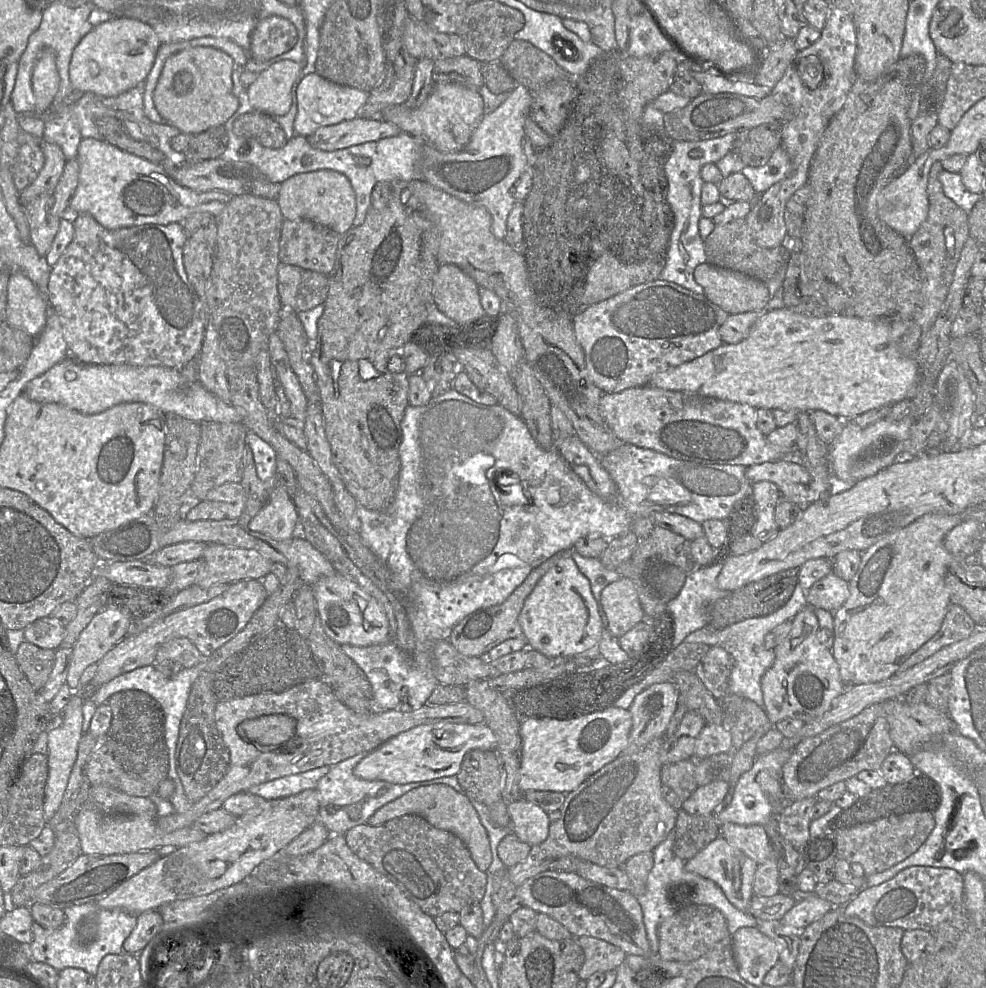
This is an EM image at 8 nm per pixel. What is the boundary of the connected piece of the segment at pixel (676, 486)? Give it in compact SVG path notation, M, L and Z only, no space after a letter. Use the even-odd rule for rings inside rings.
M453 387L439 396L432 397L426 405L412 406L408 404L401 421L401 430L402 439L399 448L401 468L394 501L382 511L369 510L359 505L358 515L362 522L360 535L363 541L388 565L397 581L401 584L401 593L407 604L407 615L415 639L419 642L437 643L442 640L448 640L452 628L463 618L479 609L503 603L522 584L534 568L558 553L574 551L575 542L582 537L600 536L606 539L619 537L630 531L633 520L636 517L650 517L656 512L676 513L700 524L706 520L726 521L729 518L731 523L739 512L740 503L746 499L753 498L751 496L752 484L746 478L746 467L743 465L685 461L651 449L624 443L612 452L599 457L601 465L609 473L618 488L617 504L611 504L593 493L586 486L556 448L541 448L530 434L521 416L514 415L499 403L491 406L480 404L457 392ZM512 483L519 484L521 492L518 492L518 494L514 492L503 494L499 487Z

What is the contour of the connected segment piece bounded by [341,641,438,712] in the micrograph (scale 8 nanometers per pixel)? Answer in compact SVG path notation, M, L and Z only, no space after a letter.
M392 641L371 646L341 645L348 655L365 673L372 686L374 711L414 711L427 704L434 688L438 685L433 671L423 672L411 666L402 651Z

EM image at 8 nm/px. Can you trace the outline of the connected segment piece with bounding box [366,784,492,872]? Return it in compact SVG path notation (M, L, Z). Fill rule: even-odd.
M447 785L420 786L383 805L367 820L366 824L377 826L403 815L419 815L434 827L449 831L459 837L468 848L471 858L480 871L487 871L491 865L492 853L487 831L465 794Z

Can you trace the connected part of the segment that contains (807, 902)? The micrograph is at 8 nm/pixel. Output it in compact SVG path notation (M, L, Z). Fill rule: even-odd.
M813 895L796 902L782 917L781 922L792 929L803 930L832 908L833 906L830 902L817 895Z

